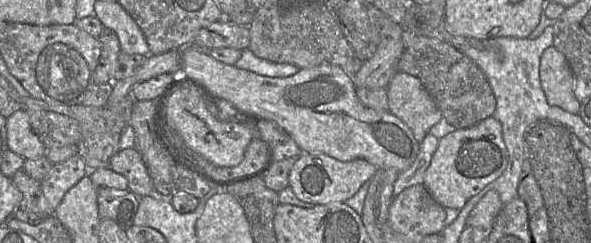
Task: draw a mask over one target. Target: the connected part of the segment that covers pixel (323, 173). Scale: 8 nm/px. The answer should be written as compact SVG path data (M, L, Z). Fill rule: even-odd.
M301 153L289 172L289 187L297 198L314 205L346 202L374 176L377 167L363 159L343 162L326 154Z

